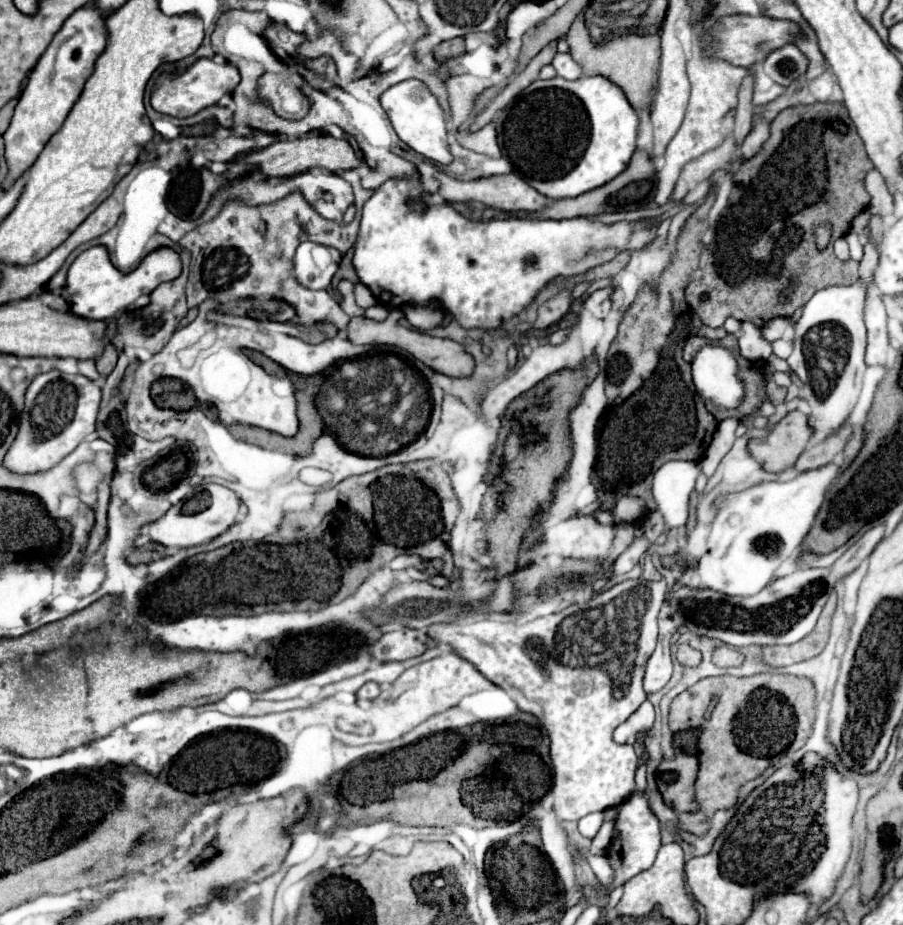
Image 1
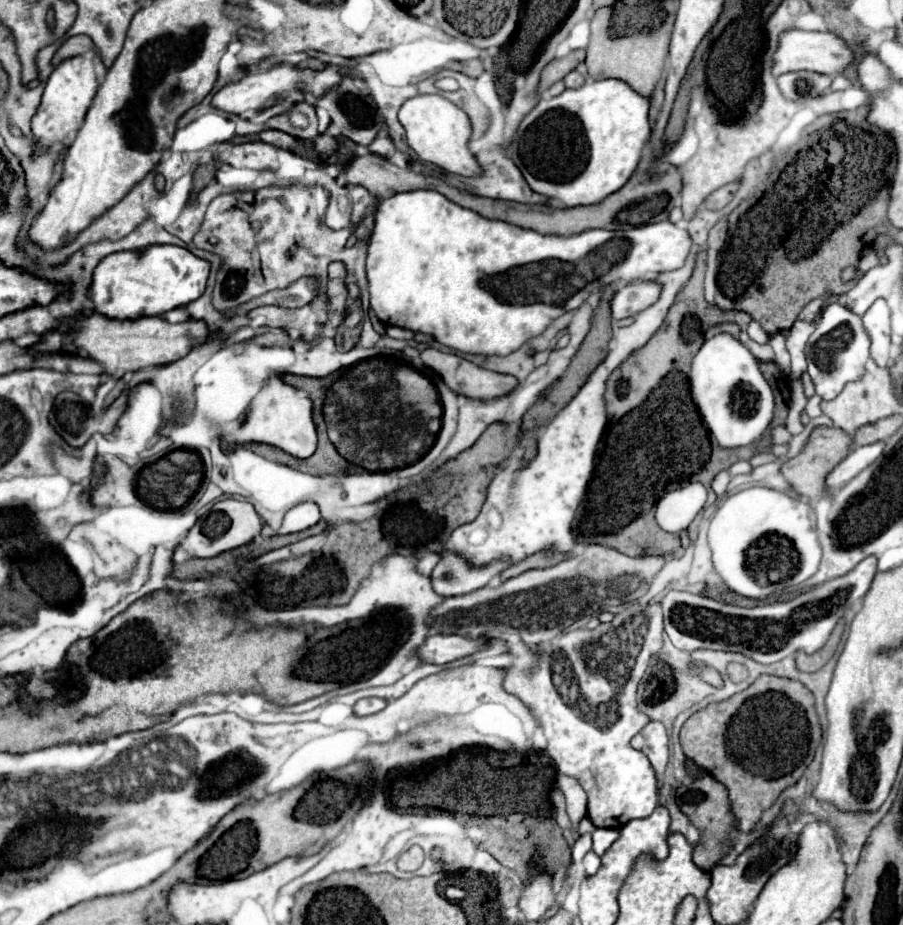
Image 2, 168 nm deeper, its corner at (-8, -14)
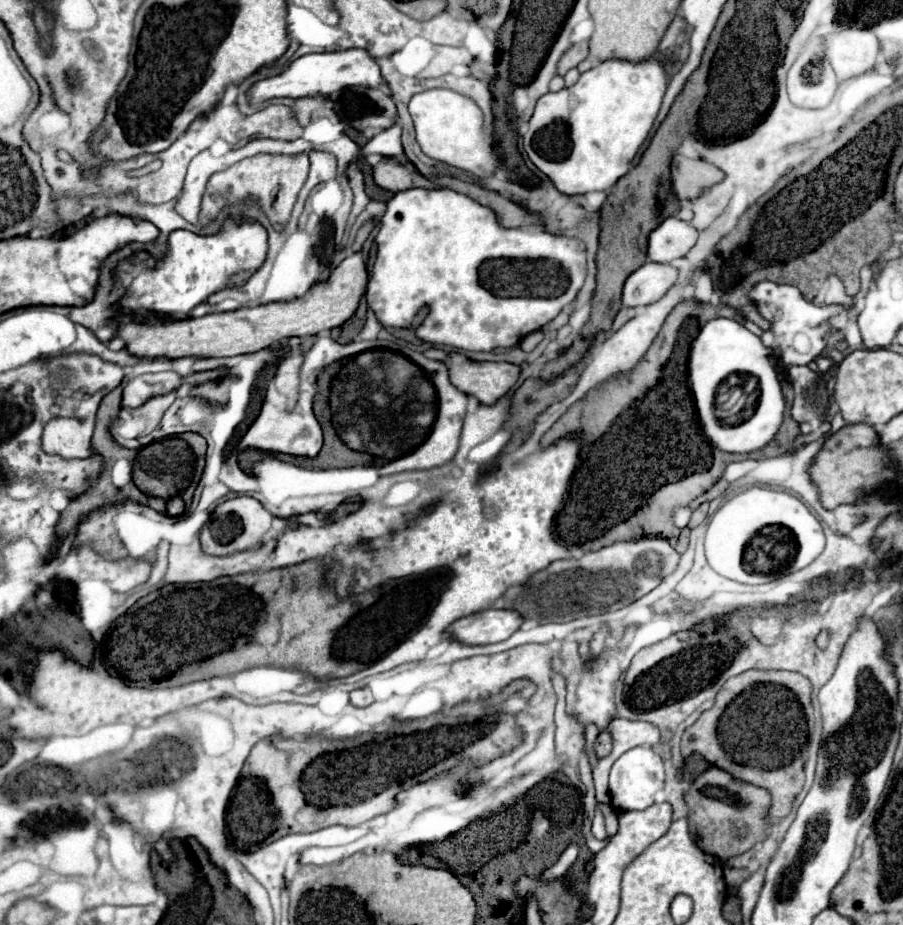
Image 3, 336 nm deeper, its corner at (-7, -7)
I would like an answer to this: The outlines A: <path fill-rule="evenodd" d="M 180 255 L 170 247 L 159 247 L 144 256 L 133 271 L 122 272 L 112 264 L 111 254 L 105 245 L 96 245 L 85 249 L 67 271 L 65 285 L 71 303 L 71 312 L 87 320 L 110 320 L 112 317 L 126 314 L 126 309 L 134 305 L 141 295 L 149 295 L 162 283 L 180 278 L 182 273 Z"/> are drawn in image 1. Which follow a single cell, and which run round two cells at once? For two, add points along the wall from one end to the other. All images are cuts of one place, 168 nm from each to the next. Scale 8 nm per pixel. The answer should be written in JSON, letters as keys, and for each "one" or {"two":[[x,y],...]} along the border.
{"A":"one"}

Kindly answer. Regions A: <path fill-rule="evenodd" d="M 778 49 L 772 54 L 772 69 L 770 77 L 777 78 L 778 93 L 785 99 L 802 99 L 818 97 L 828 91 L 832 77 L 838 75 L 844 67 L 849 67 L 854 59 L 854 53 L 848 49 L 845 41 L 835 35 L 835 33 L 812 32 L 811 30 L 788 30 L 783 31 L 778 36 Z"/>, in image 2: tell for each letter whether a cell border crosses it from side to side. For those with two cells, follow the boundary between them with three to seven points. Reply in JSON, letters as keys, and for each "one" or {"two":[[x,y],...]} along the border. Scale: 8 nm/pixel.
{"A":{"two":[[829,75],[801,69],[784,72],[776,77]]}}

